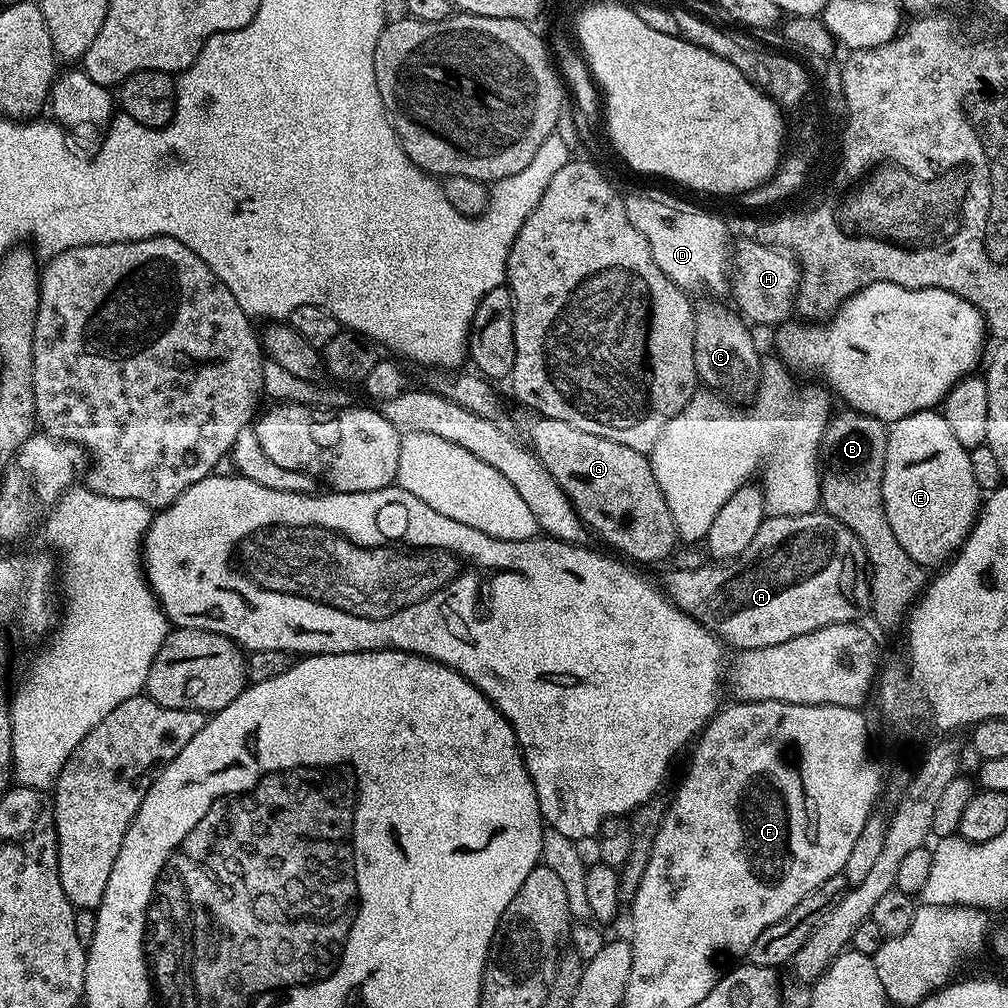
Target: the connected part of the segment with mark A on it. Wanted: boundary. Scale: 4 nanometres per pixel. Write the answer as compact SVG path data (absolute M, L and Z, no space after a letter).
M817 510L798 514L797 516L774 516L765 515L762 526L758 526L758 534L754 534L750 546L742 550L740 556L728 562L707 562L701 568L684 568L681 572L672 572L665 580L662 580L668 597L675 602L680 609L690 618L694 618L702 626L706 626L708 632L712 632L720 637L725 645L733 644L736 650L745 648L761 648L762 646L778 646L778 642L790 642L790 638L798 638L802 634L810 634L827 624L851 624L859 621L863 612L867 613L870 608L872 598L872 586L869 573L866 571L866 561L864 559L864 547L860 545L860 539L854 535L842 522L838 522L829 512Z

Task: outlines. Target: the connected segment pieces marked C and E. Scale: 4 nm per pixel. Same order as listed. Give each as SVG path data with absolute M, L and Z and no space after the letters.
M708 298L695 305L695 334L694 334L694 366L699 383L705 389L711 390L721 397L732 402L748 402L755 397L756 387L760 384L760 362L762 352L756 349L756 342L751 334L752 331L744 318L737 311L730 312L724 305Z
M940 410L915 412L888 428L886 466L882 474L882 502L886 510L886 522L890 522L890 530L894 530L894 538L898 538L902 550L906 550L906 554L910 554L910 558L914 558L914 562L925 569L932 570L943 565L961 548L976 525L982 507L982 489L978 482L974 482L974 470L970 467L968 454L969 449L964 448L958 438L954 438L950 422L946 422Z

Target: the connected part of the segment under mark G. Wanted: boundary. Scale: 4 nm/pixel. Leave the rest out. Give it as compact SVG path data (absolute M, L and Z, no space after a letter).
M549 416L536 418L529 426L528 440L542 466L570 498L585 529L593 528L609 549L617 548L612 550L637 565L656 564L675 550L678 537L674 518L645 453L598 434L586 434L586 430L570 426L570 422L558 422Z

